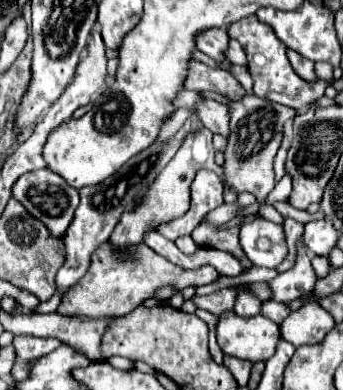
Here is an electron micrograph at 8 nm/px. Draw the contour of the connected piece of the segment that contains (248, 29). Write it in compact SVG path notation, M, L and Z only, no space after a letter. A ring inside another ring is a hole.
M247 16L247 18L231 24L227 32L229 32L229 38L235 38L247 54L249 72L255 80L253 92L257 96L267 98L267 100L277 102L277 104L283 104L283 106L289 106L289 108L295 108L295 110L305 110L325 94L327 84L323 80L317 80L311 84L311 82L305 82L303 78L299 78L295 74L295 70L289 64L285 44L275 36L271 26L259 22L257 16Z

